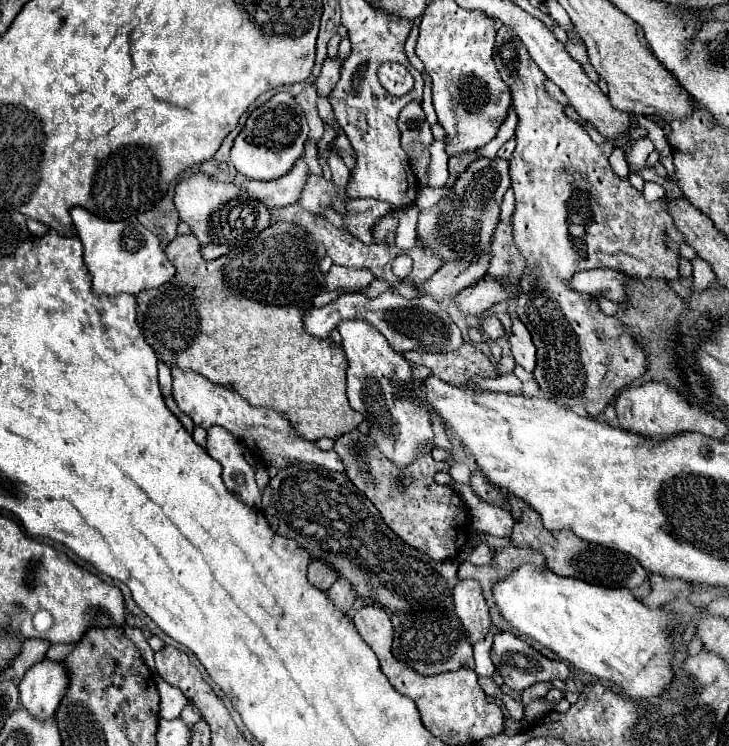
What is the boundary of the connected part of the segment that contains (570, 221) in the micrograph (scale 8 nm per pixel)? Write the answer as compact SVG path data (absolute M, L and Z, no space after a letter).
M500 27L496 33L494 63L510 89L512 107L518 115L516 149L510 159L510 177L516 197L512 225L516 247L526 257L526 271L520 281L516 313L536 343L534 381L546 397L554 399L560 407L598 419L602 417L602 411L614 403L616 393L646 371L646 355L636 345L624 323L618 321L616 325L614 317L600 313L594 297L572 291L564 281L568 281L576 271L600 267L639 278L677 279L684 235L676 229L666 201L648 203L642 191L634 189L628 179L620 179L612 171L608 163L614 149L612 143L604 141L602 145L596 145L582 125L566 117L564 107L548 95L544 87L546 77L528 57L520 39L516 39L516 35L506 27Z

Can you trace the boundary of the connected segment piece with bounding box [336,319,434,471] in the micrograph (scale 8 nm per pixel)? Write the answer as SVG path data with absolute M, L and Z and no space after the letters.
M342 319L336 325L342 335L342 347L348 359L348 399L350 407L364 415L370 423L370 437L376 443L378 451L384 453L400 471L412 465L420 455L434 445L434 433L430 415L422 405L410 401L406 395L400 395L398 383L412 383L410 363L404 355L398 355L390 343L372 327L368 321L360 319Z

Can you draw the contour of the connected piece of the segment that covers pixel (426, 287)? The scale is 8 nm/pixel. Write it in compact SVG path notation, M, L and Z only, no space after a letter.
M480 255L478 263L448 263L444 269L434 273L428 281L416 287L420 295L428 295L436 299L438 303L444 299L450 299L458 295L464 287L470 287L472 283L480 281L488 269L490 255Z

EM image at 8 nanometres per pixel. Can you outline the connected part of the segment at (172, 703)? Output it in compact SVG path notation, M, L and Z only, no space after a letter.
M156 675L156 687L158 687L158 693L160 693L160 717L164 717L164 719L180 717L182 709L188 703L188 699L182 695L182 691L168 685L158 675Z

